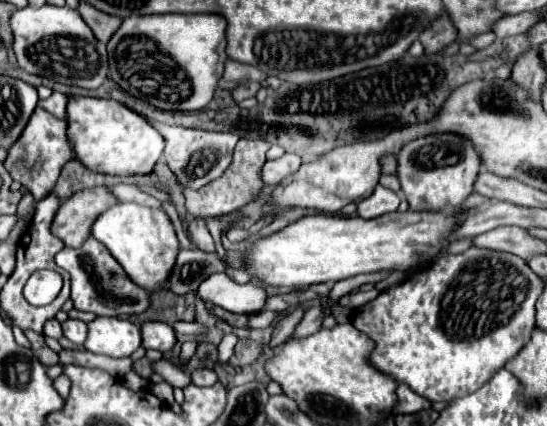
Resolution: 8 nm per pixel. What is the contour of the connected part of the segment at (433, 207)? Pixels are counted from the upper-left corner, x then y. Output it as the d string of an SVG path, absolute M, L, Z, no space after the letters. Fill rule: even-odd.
M433 133L403 145L397 155L397 177L411 211L447 211L473 193L473 181L481 169L481 155L475 145L459 133Z

